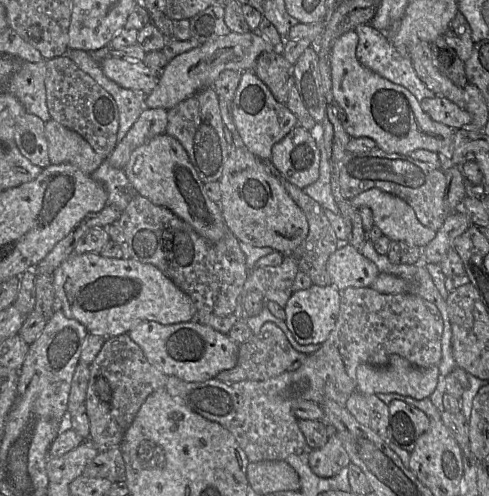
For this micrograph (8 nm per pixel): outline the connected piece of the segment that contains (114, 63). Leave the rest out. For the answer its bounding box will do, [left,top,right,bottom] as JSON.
[100,57,160,95]

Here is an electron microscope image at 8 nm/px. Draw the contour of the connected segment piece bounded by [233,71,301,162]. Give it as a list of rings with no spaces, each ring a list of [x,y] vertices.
[[[244,71],[233,100],[233,117],[237,131],[250,153],[269,162],[273,146],[301,126],[301,122],[286,105],[276,100],[269,87],[254,71]]]

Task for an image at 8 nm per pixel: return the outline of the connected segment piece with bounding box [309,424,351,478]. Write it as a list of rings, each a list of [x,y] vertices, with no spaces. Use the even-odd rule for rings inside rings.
[[[327,424],[328,440],[321,448],[313,449],[309,454],[309,464],[312,471],[320,477],[335,476],[342,468],[348,467],[350,458],[335,428]]]

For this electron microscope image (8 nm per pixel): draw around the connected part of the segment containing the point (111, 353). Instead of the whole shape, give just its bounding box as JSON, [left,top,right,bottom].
[84,335,168,452]

